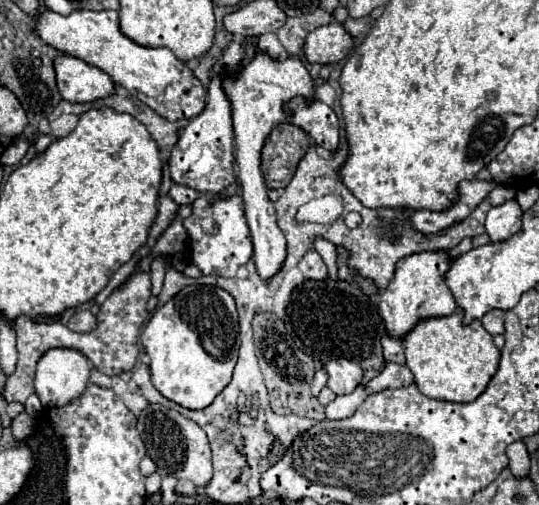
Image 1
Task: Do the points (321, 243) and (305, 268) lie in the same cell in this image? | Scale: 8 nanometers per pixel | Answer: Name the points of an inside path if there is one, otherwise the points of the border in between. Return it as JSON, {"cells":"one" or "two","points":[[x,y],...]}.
{"cells":"two","points":[[313,247],[326,263],[329,277]]}

